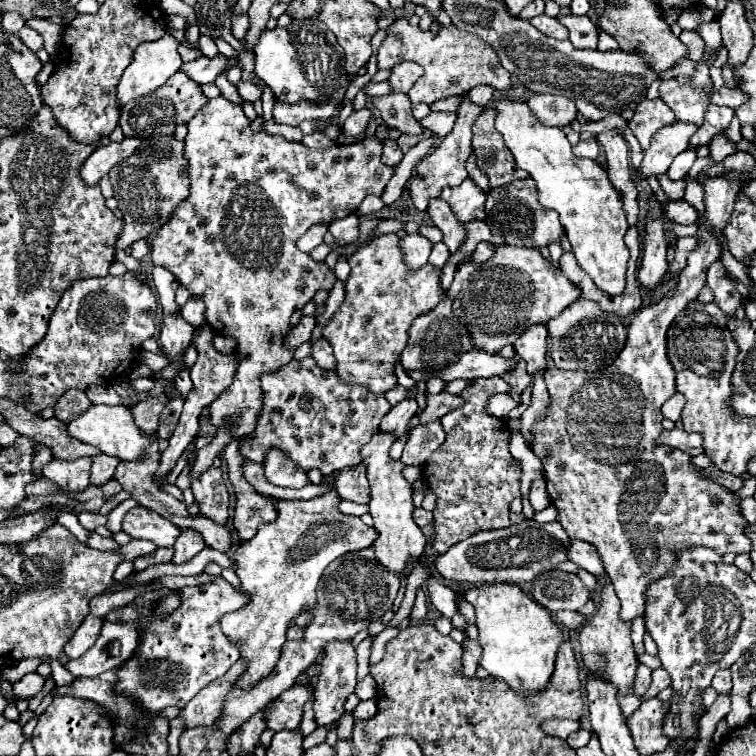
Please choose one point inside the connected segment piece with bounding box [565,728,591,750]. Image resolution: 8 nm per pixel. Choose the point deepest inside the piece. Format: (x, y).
(581, 737)

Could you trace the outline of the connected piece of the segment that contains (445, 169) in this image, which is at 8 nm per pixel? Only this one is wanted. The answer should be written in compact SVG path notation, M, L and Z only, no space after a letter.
M467 94L461 96L461 104L457 108L457 122L451 130L451 134L447 134L441 142L451 142L451 144L439 144L432 153L425 156L417 164L415 176L409 184L409 192L411 192L411 200L415 204L417 210L425 210L427 208L427 202L429 198L433 196L440 196L441 191L445 186L459 186L465 178L467 178L467 172L465 172L465 160L471 156L471 124L473 120L483 112L483 106L477 106L471 102L471 98Z

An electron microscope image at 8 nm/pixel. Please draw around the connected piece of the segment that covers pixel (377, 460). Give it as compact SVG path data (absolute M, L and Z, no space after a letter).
M375 432L371 442L367 442L361 448L363 464L369 468L369 484L371 484L371 502L369 502L369 514L373 516L375 530L377 530L377 540L373 542L377 560L395 572L397 576L403 576L403 568L409 558L419 558L423 552L427 538L421 532L421 528L413 520L413 490L411 484L403 478L403 468L405 464L401 460L393 460L389 456L389 448L395 442L393 434L387 432Z

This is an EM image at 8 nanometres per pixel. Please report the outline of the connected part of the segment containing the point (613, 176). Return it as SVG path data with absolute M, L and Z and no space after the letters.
M605 130L605 132L597 134L597 140L607 154L609 180L611 180L613 188L617 188L617 192L621 192L623 208L627 214L627 224L629 224L629 228L633 228L637 224L639 204L637 204L637 188L631 182L633 178L629 174L629 168L631 168L629 166L629 146L623 140L623 136L619 134L619 130Z

